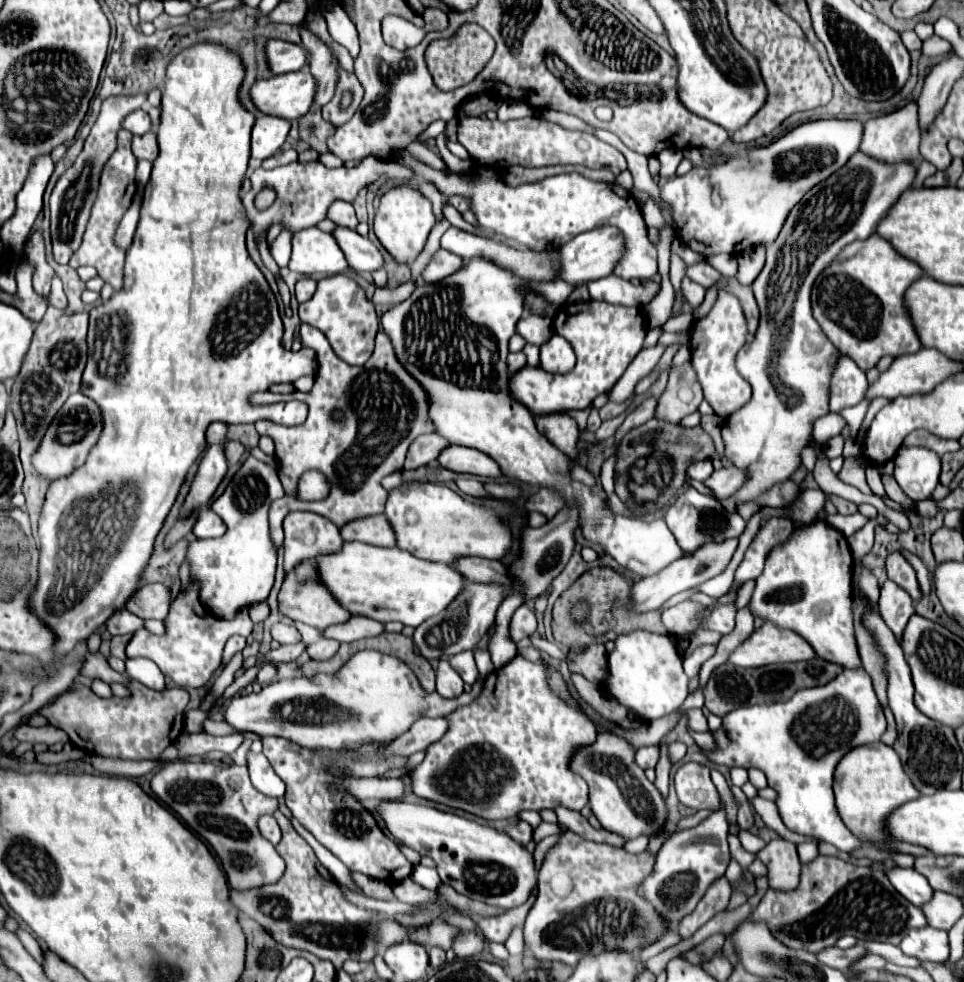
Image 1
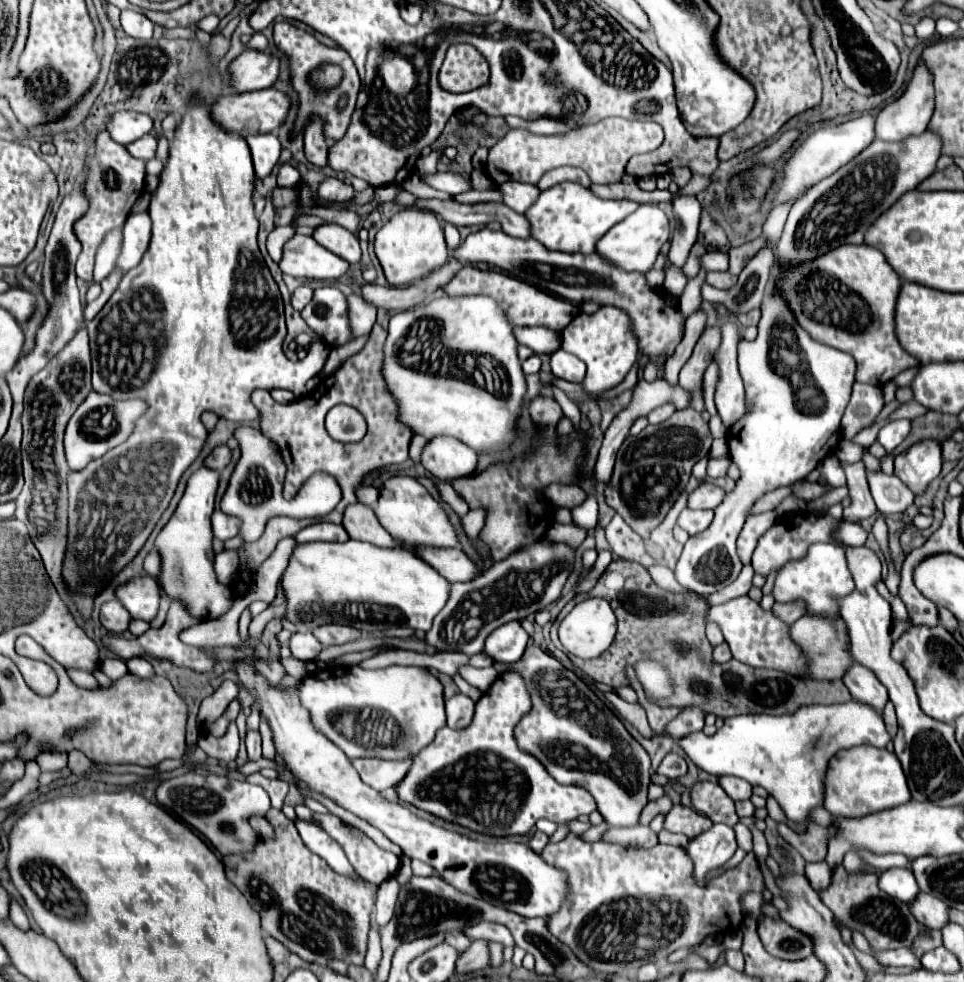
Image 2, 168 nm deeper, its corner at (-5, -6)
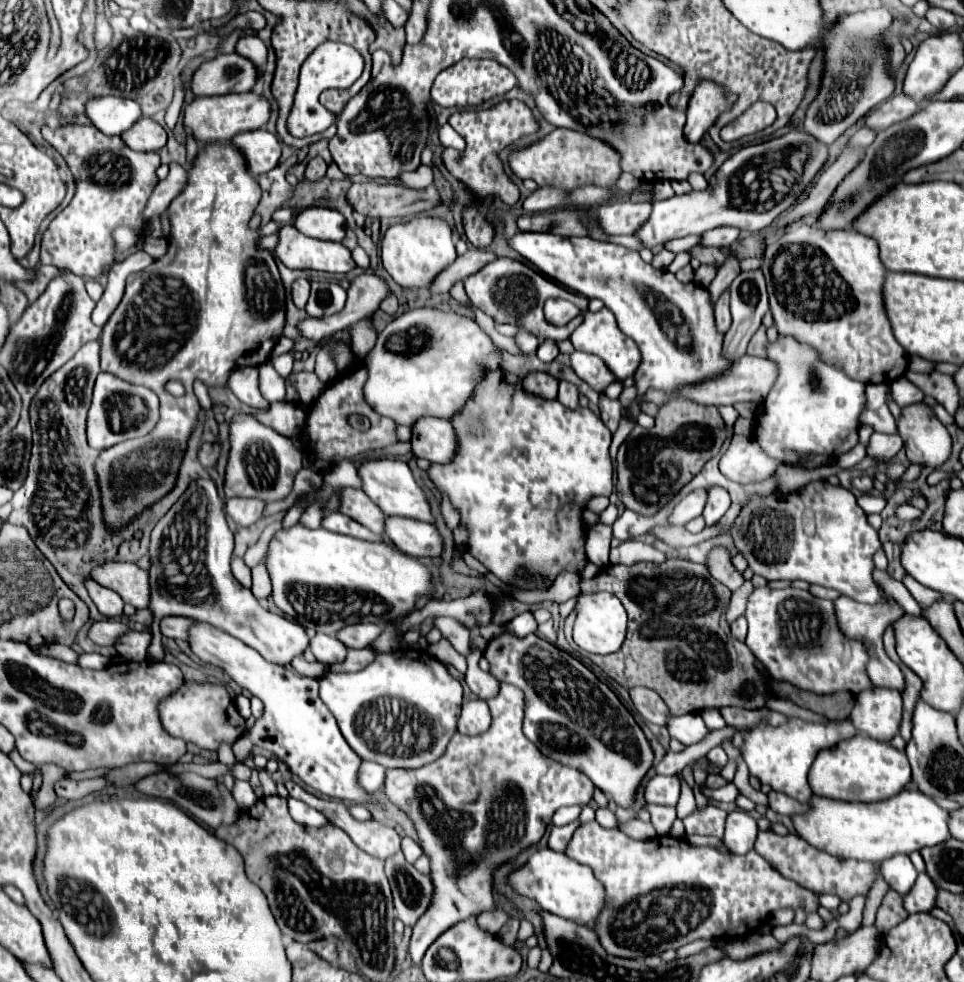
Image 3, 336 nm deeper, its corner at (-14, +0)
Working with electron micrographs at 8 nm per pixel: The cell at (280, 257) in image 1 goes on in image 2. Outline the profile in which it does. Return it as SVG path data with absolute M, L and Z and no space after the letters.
M277 226L275 230L269 232L267 236L267 250L269 250L269 256L279 262L281 260L281 252L283 252L283 244L295 234L295 228L293 226Z

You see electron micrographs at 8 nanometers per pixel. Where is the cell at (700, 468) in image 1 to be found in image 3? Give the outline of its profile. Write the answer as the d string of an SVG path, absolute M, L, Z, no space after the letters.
M734 434L728 450L720 458L720 472L734 482L758 482L774 474L778 462L768 458L752 436Z

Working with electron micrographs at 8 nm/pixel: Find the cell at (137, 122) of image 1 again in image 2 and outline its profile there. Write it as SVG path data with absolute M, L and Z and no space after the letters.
M131 110L113 112L107 122L107 132L111 140L115 140L117 144L135 142L137 138L151 132L151 128L153 128L153 120L147 114L131 112Z

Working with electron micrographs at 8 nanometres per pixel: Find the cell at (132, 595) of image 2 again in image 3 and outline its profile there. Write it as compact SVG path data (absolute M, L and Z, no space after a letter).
M106 562L104 566L94 568L94 580L110 590L114 590L116 594L122 596L122 600L126 604L132 604L136 610L140 608L148 608L150 604L150 576L148 570L142 570L138 564L130 564L130 562Z

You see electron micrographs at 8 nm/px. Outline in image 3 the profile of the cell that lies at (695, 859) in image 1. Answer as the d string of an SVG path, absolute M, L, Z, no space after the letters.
M742 810L730 812L726 818L726 832L724 832L724 846L732 854L746 854L752 850L754 840L758 834L756 820Z

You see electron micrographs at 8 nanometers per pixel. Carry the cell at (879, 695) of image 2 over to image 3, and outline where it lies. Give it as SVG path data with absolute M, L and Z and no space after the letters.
M880 686L862 690L856 696L856 706L850 718L860 732L866 732L870 738L888 742L894 734L898 734L902 718L900 692Z

